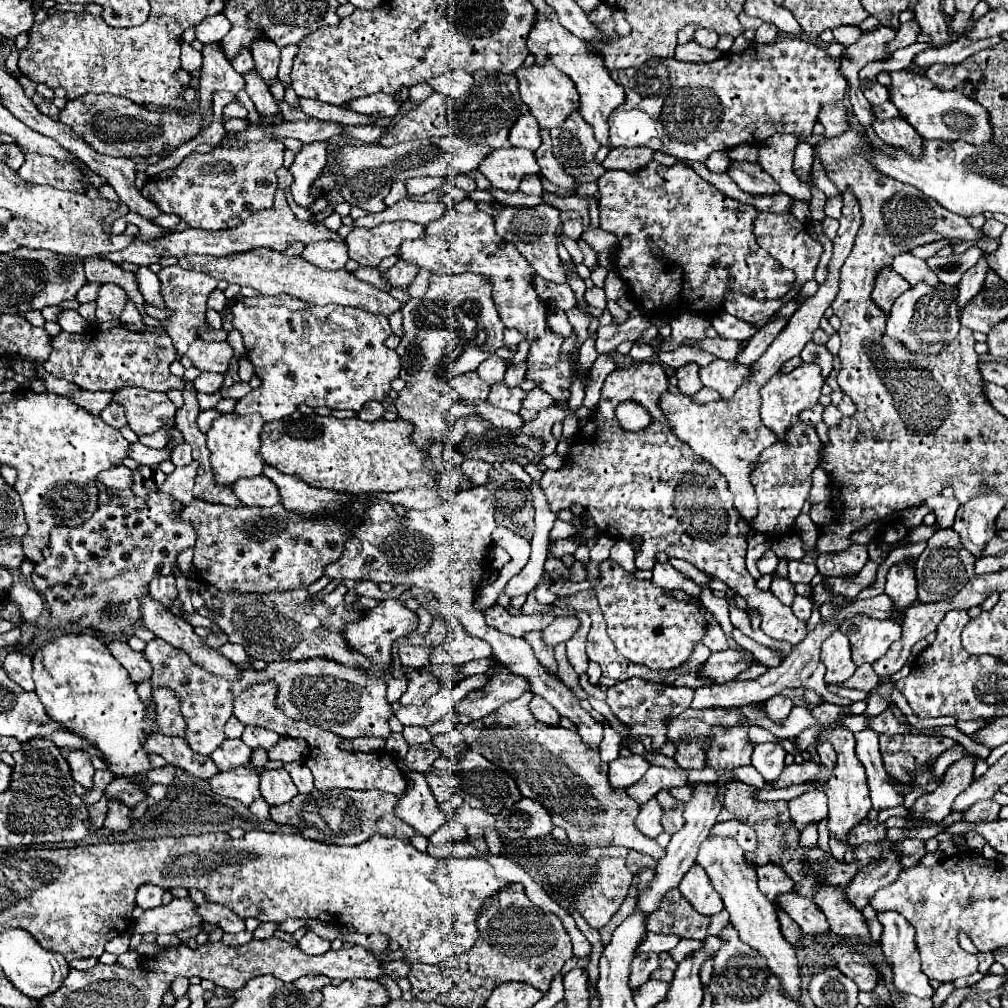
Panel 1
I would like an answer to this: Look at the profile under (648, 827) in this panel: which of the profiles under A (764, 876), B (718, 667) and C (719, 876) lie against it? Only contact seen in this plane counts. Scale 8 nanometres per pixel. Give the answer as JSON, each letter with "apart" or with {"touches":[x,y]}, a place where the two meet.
{"A":"apart","B":"apart","C":"apart"}

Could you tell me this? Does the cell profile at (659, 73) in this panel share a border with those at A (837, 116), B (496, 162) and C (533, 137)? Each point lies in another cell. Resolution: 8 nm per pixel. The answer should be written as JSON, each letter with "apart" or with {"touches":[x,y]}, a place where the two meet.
{"A":{"touches":[827,102]},"B":"apart","C":"apart"}

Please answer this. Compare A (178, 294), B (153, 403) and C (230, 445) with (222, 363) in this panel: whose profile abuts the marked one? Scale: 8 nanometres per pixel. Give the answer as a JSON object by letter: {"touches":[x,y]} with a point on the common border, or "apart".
{"A":{"touches":[189,345]},"B":"apart","C":"apart"}

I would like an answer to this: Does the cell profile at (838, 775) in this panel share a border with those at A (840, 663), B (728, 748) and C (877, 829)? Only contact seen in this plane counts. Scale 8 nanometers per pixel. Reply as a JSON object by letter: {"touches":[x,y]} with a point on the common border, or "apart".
{"A":"apart","B":"apart","C":{"touches":[852,831]}}

